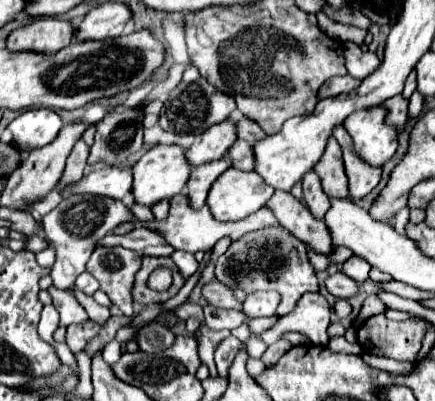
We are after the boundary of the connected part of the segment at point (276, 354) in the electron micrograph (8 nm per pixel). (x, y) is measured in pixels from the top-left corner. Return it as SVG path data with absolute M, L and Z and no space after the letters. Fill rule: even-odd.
M278 340L278 342L274 342L272 346L268 346L268 358L262 358L262 362L264 362L266 366L274 366L274 364L280 360L280 356L286 354L290 348L292 348L290 342Z

